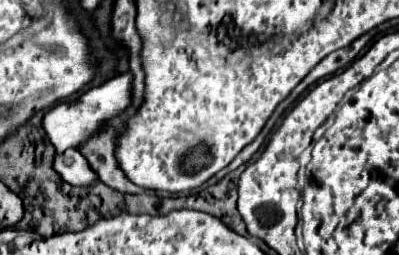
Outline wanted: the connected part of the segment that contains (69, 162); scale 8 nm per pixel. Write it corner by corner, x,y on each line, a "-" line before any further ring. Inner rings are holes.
66,150
62,154
56,152
54,170
72,186
90,186
96,180
96,174
78,150

